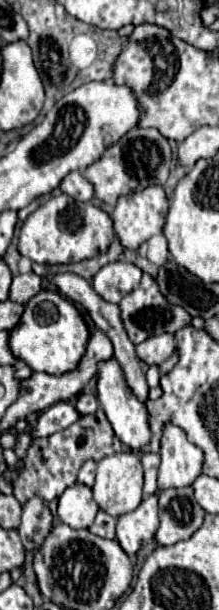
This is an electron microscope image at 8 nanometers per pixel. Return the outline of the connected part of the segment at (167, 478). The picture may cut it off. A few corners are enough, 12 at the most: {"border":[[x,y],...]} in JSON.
{"border":[[163,425],[159,489],[189,487],[203,451],[181,427]]}

